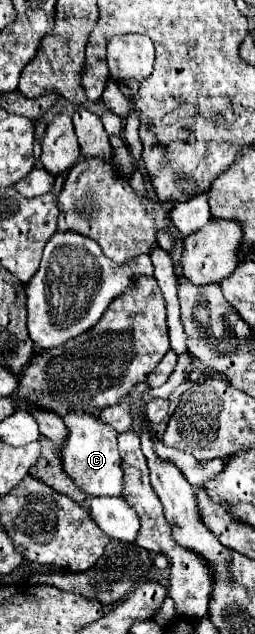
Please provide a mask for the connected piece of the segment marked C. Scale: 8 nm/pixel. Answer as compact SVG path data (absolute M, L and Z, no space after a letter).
M66 414L68 440L60 448L64 470L88 496L122 496L124 494L124 470L116 448L116 432L102 424L96 414Z

